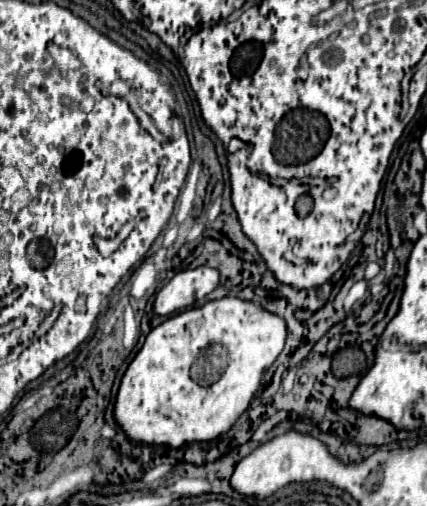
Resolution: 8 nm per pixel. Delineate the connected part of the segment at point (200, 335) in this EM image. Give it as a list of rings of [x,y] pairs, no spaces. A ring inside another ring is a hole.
[[[224,297],[218,301],[210,301],[202,307],[196,309],[188,309],[184,313],[178,313],[174,317],[168,317],[162,325],[158,325],[156,329],[152,329],[144,341],[144,347],[138,351],[138,355],[134,357],[134,361],[128,365],[120,387],[118,387],[118,395],[116,395],[116,403],[114,403],[114,419],[118,423],[118,427],[126,433],[126,437],[132,443],[148,443],[148,445],[166,445],[166,447],[182,447],[186,443],[200,443],[200,441],[212,441],[224,433],[228,433],[228,429],[234,425],[234,421],[248,409],[254,393],[260,387],[262,375],[264,371],[276,361],[276,357],[280,355],[280,351],[284,349],[284,339],[286,339],[286,323],[284,319],[280,319],[278,315],[268,315],[268,311],[264,311],[262,307],[256,307],[254,303],[248,303],[244,299],[236,299],[236,297]]]

